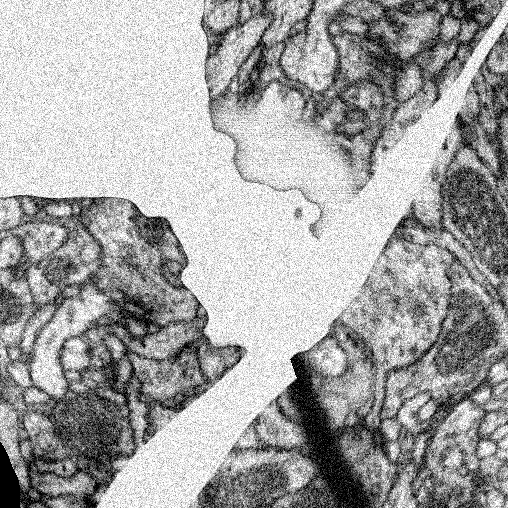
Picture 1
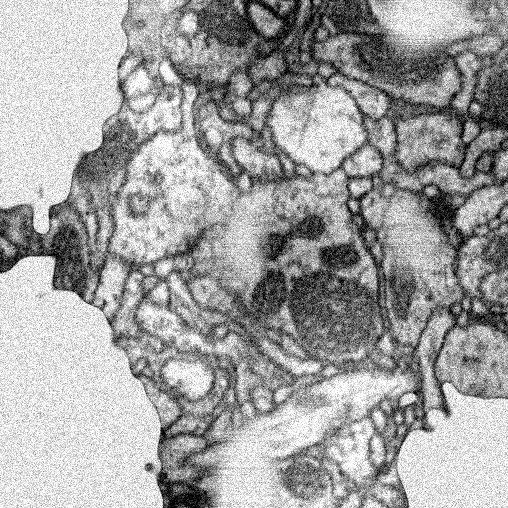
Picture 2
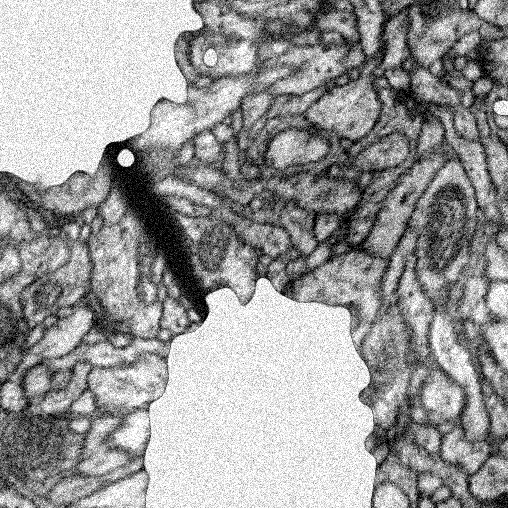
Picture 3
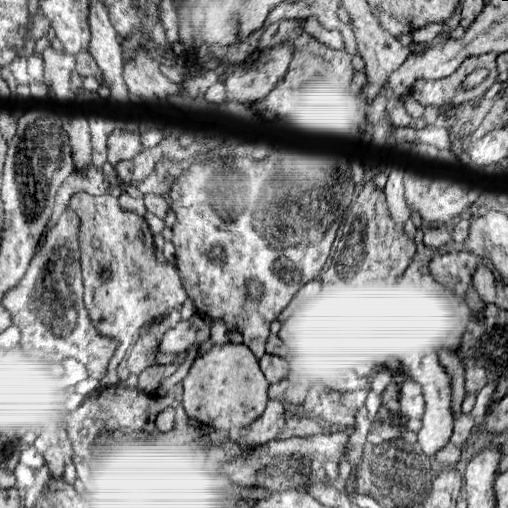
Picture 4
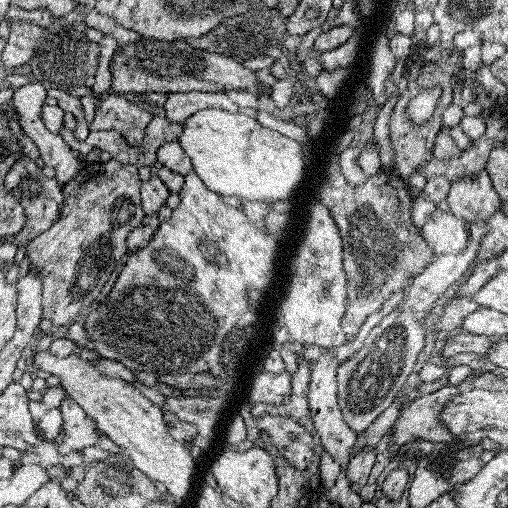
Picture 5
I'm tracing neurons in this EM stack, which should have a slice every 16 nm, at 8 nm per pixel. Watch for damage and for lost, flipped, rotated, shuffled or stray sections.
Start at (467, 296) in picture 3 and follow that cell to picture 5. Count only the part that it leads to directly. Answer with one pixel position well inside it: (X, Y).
(450, 317)

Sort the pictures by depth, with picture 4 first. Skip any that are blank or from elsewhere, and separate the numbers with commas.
4, 1, 5, 2, 3

